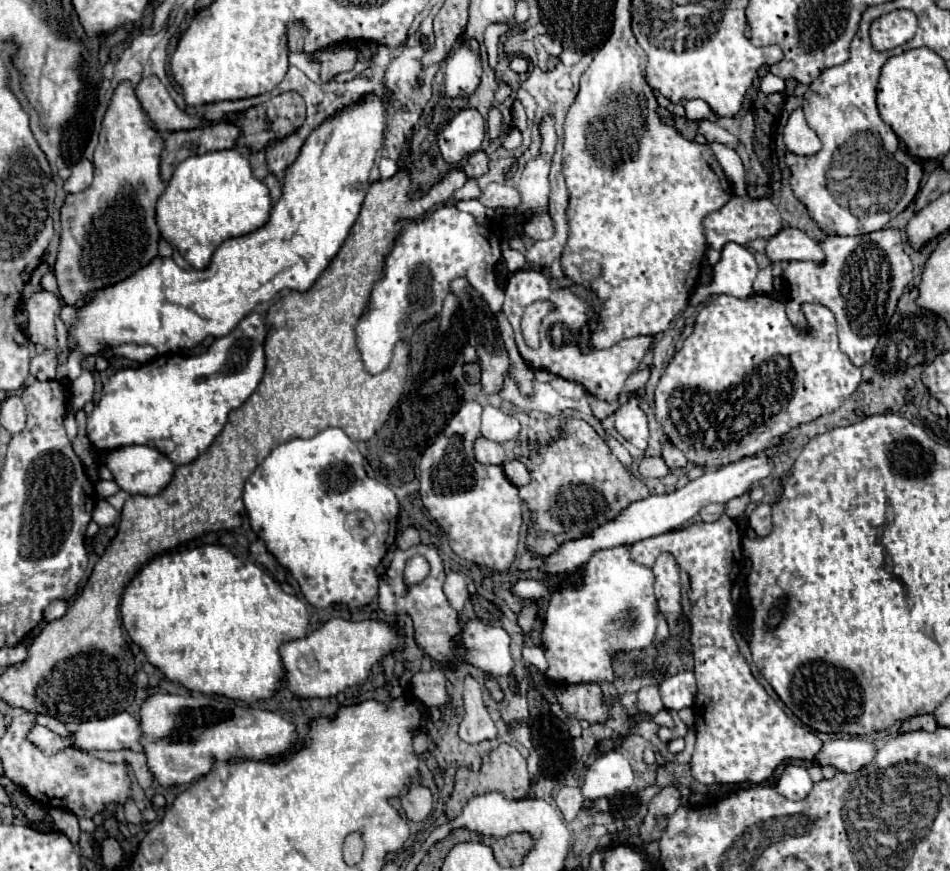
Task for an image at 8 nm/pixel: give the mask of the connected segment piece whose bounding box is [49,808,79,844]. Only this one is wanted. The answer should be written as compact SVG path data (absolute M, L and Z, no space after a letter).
M51 808L49 814L51 814L57 830L61 830L63 834L67 834L69 840L73 844L77 844L77 832L79 832L79 820L77 820L77 816L73 812L69 812L69 810L63 810L63 808Z

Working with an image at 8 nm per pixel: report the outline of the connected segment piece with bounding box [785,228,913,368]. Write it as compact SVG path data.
M895 228L853 238L827 236L821 246L827 254L825 264L813 266L813 262L789 262L785 278L799 304L821 304L835 314L841 352L861 368L871 360L877 340L885 332L903 288L911 282L913 266L903 250L901 232Z

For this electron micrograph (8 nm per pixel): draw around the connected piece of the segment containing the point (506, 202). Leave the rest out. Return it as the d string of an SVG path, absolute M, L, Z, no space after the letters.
M489 184L479 196L479 200L489 208L515 209L521 202L521 194L517 188L511 188L507 184Z

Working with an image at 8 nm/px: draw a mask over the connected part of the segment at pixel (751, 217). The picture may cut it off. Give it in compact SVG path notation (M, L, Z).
M733 196L721 210L709 214L703 220L703 230L705 230L705 240L709 248L721 250L725 242L737 242L737 244L749 244L755 238L773 238L781 230L781 214L777 206L769 198L761 200L751 200L751 198L739 198Z

